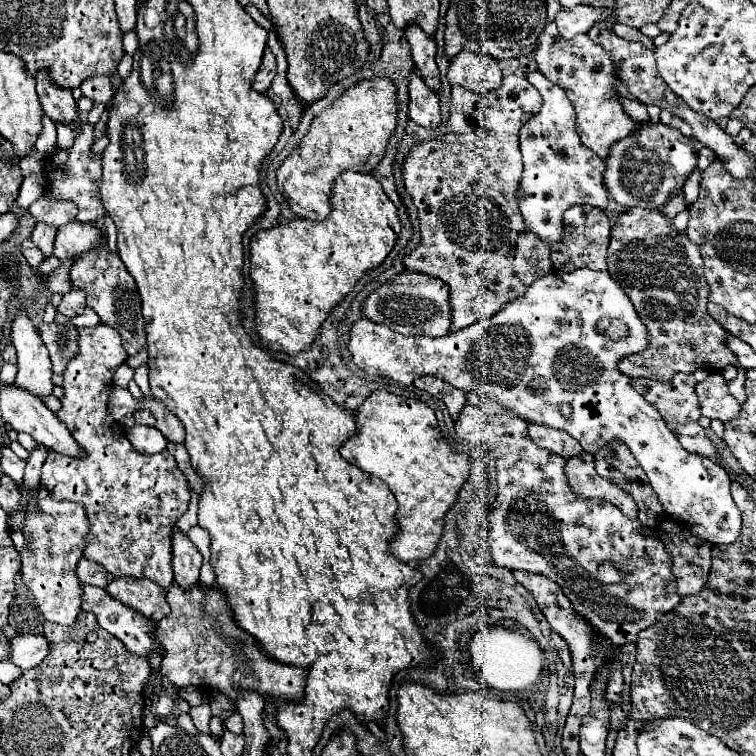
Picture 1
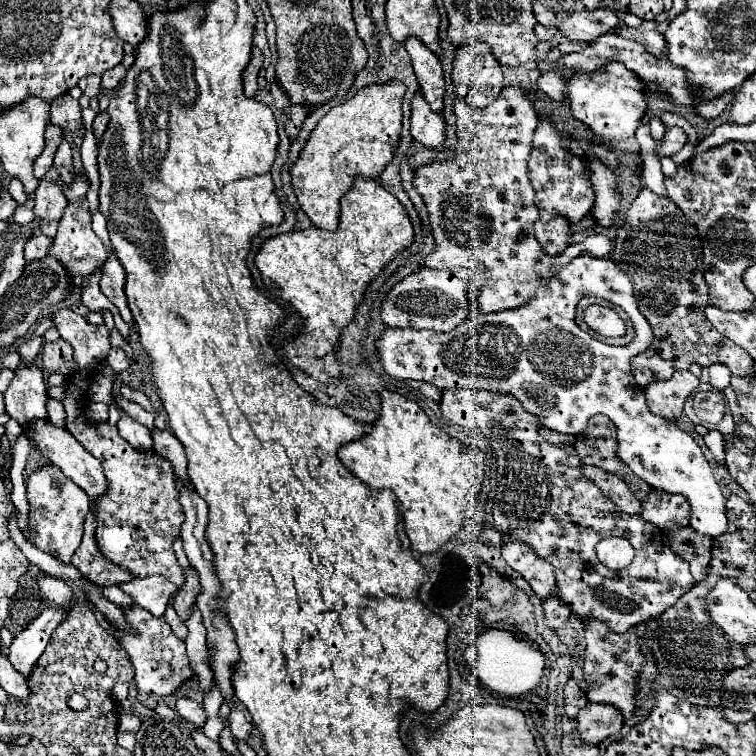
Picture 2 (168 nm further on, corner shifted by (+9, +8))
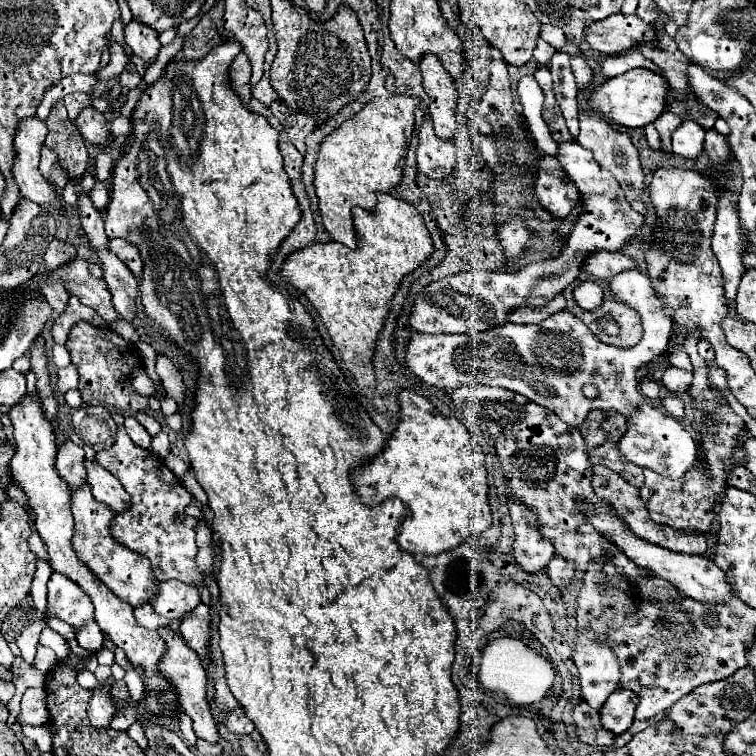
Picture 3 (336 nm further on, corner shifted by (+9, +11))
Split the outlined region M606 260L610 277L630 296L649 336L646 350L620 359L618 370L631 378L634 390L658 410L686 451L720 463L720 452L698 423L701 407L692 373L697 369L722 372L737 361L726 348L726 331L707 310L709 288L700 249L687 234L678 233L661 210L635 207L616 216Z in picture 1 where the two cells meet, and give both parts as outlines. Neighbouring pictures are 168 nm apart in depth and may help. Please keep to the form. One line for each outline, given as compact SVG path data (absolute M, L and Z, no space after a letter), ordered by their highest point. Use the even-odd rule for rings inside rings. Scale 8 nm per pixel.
M635 207L616 216L606 260L610 277L630 296L638 318L646 326L649 336L646 350L627 355L618 361L617 367L622 374L628 378L669 382L678 372L692 374L697 369L704 369L708 373L722 372L724 367L737 364L733 351L726 348L726 331L707 310L709 288L700 249L690 241L687 234L678 233L661 210Z
M678 372L669 382L658 382L646 378L631 378L631 385L638 391L644 400L653 405L667 427L676 435L676 439L686 451L694 455L701 455L714 462L721 462L721 454L714 443L706 435L706 428L698 423L701 417L701 407L695 393L697 381L692 374Z

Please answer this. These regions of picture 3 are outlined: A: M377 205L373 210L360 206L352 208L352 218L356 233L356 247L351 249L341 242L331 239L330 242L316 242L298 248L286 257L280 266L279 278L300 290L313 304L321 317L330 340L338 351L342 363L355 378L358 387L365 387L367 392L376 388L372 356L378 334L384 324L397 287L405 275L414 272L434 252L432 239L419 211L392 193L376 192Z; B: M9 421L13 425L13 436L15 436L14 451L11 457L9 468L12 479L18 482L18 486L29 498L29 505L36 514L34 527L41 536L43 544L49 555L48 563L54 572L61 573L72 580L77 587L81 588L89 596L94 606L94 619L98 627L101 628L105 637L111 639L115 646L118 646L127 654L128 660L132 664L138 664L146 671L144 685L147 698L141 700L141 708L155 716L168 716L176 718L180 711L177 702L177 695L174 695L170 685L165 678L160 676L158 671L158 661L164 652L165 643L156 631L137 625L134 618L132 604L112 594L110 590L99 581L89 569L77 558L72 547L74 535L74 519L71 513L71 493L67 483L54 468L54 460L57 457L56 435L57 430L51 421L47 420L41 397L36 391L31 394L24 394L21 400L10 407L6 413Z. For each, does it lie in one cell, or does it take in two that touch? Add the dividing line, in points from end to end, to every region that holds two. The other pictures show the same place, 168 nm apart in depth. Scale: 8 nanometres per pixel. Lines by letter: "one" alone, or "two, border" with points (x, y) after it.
A: one
B: one

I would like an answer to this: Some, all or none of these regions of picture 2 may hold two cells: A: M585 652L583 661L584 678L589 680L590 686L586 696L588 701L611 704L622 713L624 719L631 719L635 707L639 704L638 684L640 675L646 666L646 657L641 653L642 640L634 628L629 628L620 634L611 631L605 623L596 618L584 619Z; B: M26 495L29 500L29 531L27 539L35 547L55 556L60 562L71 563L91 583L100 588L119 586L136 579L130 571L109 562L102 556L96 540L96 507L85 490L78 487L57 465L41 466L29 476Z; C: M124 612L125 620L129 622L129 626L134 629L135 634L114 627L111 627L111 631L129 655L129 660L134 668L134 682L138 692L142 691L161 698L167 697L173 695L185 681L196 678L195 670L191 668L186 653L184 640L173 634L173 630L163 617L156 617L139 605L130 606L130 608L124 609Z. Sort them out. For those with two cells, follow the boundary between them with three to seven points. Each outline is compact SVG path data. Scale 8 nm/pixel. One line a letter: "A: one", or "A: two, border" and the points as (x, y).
A: one
B: two, border (92, 504), (84, 517), (81, 540), (70, 559), (71, 562)
C: one

